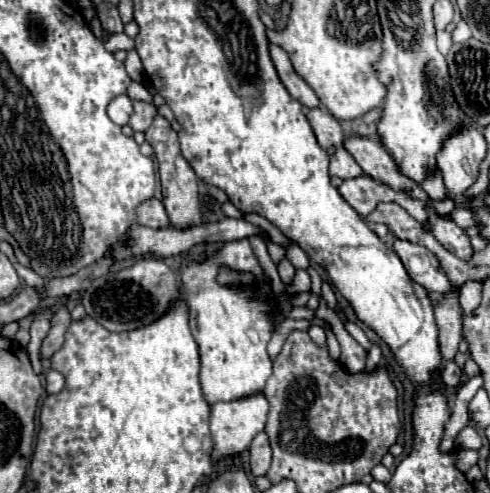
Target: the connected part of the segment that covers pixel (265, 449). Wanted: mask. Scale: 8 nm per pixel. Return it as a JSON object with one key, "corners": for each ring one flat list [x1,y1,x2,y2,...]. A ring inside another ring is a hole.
{"corners":[[261,431,253,439,249,453,251,453,251,473,255,477,265,475,269,471,269,465,271,465,271,447,269,447,269,437,265,431]]}

